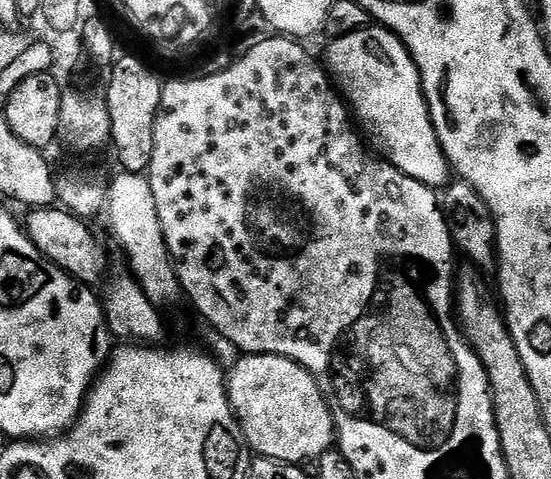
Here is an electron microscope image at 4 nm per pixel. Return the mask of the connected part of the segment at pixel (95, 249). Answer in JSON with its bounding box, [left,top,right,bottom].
[27,207,108,286]

